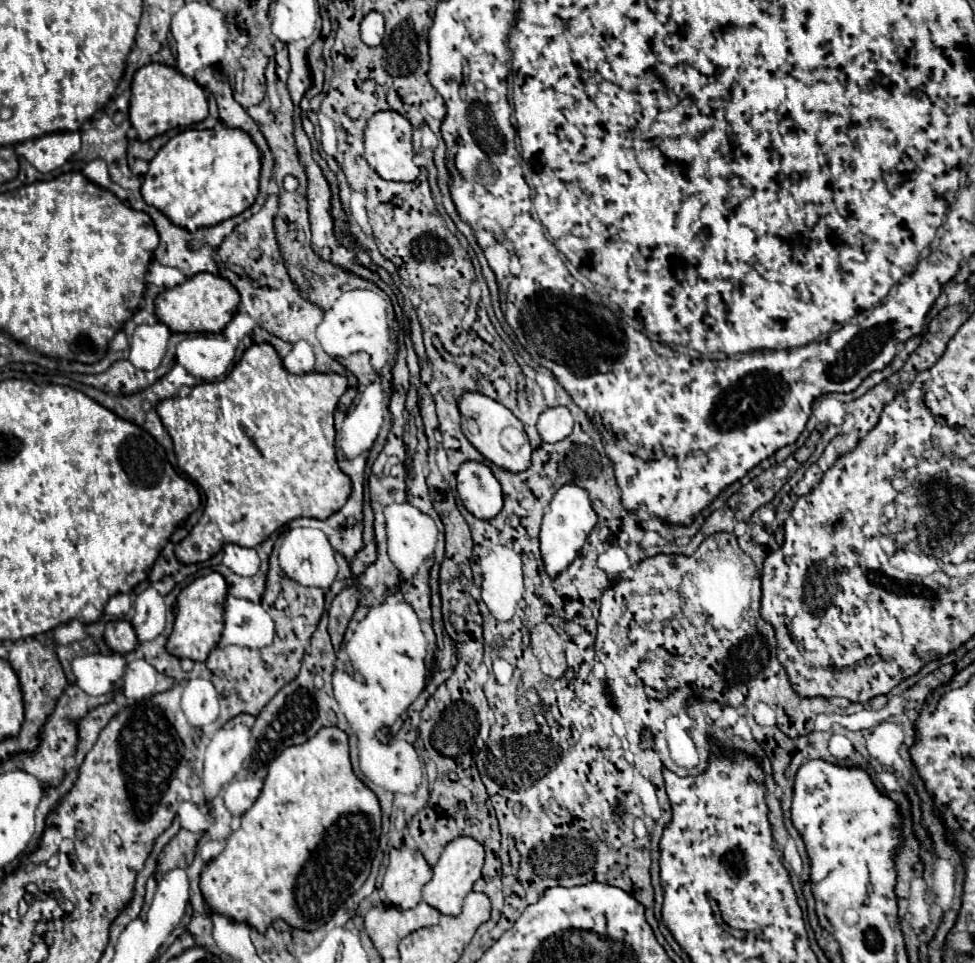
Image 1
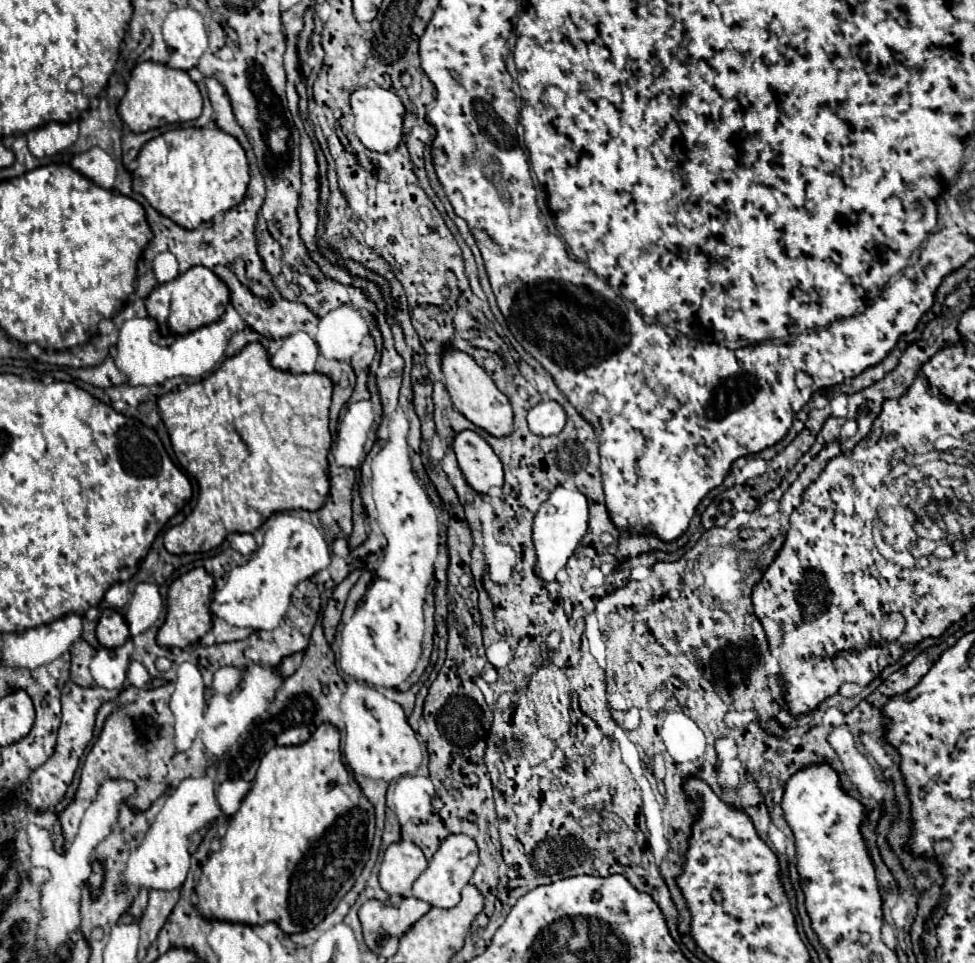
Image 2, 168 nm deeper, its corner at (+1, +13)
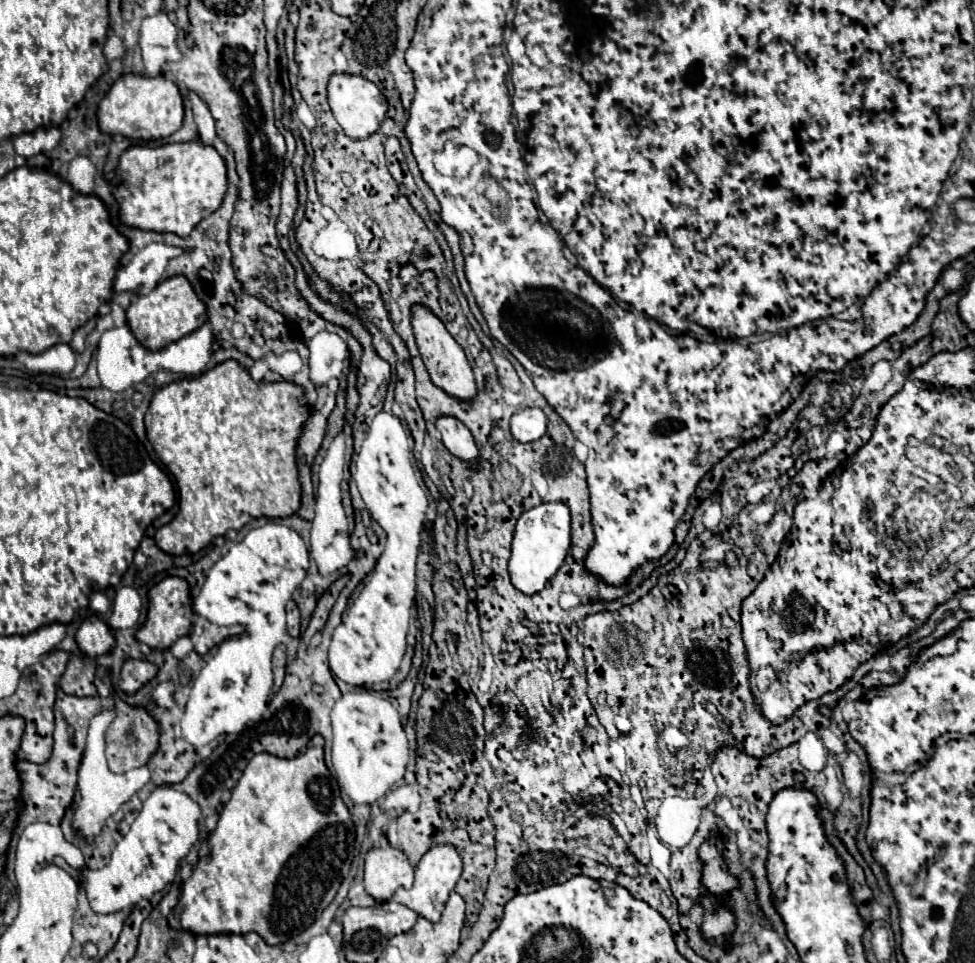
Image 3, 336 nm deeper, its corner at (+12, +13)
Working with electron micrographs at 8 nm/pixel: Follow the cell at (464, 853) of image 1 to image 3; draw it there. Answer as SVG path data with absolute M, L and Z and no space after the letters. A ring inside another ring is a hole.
M443 844L443 846L435 846L431 848L423 858L421 862L417 864L415 868L415 882L409 890L405 888L399 888L395 894L393 894L393 900L411 908L413 912L417 912L419 916L423 916L425 920L429 922L437 922L441 918L441 912L443 912L443 906L449 898L449 892L455 888L459 876L461 876L461 858L457 854L457 850L449 844Z

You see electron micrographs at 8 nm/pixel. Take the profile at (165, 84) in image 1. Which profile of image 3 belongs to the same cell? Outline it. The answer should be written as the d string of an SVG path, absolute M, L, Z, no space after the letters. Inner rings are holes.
M125 74L121 76L97 108L99 130L105 134L119 134L133 140L157 140L177 132L183 124L183 98L175 82L165 76L147 78Z

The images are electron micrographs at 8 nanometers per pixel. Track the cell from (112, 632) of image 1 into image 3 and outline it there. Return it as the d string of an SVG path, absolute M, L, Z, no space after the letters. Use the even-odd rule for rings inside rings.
M95 614L89 616L81 628L77 630L75 634L75 640L81 648L83 654L91 656L91 658L97 658L101 654L109 654L115 646L115 638L113 638L113 632L109 630L109 626L97 618Z

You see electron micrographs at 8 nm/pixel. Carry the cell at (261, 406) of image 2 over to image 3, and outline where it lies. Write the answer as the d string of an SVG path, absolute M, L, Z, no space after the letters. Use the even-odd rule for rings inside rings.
M235 360L217 364L197 378L183 378L159 388L145 414L147 438L161 462L173 474L179 490L179 514L157 530L157 546L171 556L195 554L211 544L213 536L241 530L249 518L287 518L301 506L295 446L309 410L299 404L303 390L293 382L255 382Z

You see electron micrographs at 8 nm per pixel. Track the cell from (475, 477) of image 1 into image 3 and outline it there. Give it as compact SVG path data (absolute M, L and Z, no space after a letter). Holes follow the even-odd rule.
M439 416L435 422L437 430L443 436L443 444L445 448L461 458L463 462L467 462L469 466L475 466L479 460L479 450L475 446L475 440L469 432L469 428L463 422L457 422L457 418L453 416Z

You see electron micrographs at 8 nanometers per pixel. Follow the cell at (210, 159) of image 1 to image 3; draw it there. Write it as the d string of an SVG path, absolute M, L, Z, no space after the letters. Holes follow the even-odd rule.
M201 142L165 144L159 148L127 148L115 170L113 196L119 204L119 218L125 226L153 232L173 232L187 238L195 224L213 214L227 190L225 162L215 148Z

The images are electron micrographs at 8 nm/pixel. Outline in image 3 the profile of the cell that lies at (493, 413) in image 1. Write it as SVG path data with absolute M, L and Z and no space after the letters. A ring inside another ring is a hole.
M413 306L411 310L411 326L415 332L415 340L421 352L421 358L427 366L427 372L431 376L431 380L443 388L445 392L453 394L459 400L471 400L471 396L475 394L475 378L473 378L473 370L465 358L463 348L453 340L453 336L447 332L445 324L427 308L427 306Z

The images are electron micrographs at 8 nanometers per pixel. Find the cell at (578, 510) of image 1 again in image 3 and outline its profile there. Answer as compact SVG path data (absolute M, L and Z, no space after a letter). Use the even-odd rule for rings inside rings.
M545 502L521 514L515 526L513 542L511 542L511 558L509 558L509 576L511 584L533 596L545 588L545 582L561 568L571 546L571 514L563 502Z

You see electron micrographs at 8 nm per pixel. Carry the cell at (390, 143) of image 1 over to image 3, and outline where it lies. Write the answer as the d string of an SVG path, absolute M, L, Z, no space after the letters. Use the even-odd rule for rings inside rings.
M333 74L327 84L327 94L329 94L329 106L333 110L335 120L341 124L347 136L363 140L371 136L381 122L385 120L387 114L387 100L381 94L381 90L367 78L355 76L355 74Z

